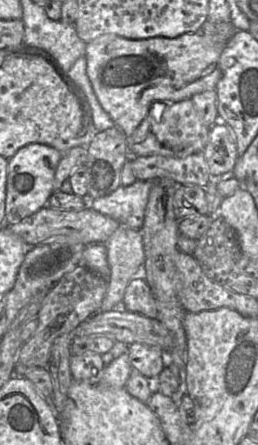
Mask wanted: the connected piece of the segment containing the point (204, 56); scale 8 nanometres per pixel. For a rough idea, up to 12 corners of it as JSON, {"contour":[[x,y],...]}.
{"contour":[[200,33],[86,44],[100,105],[128,137],[155,102],[215,90]]}

